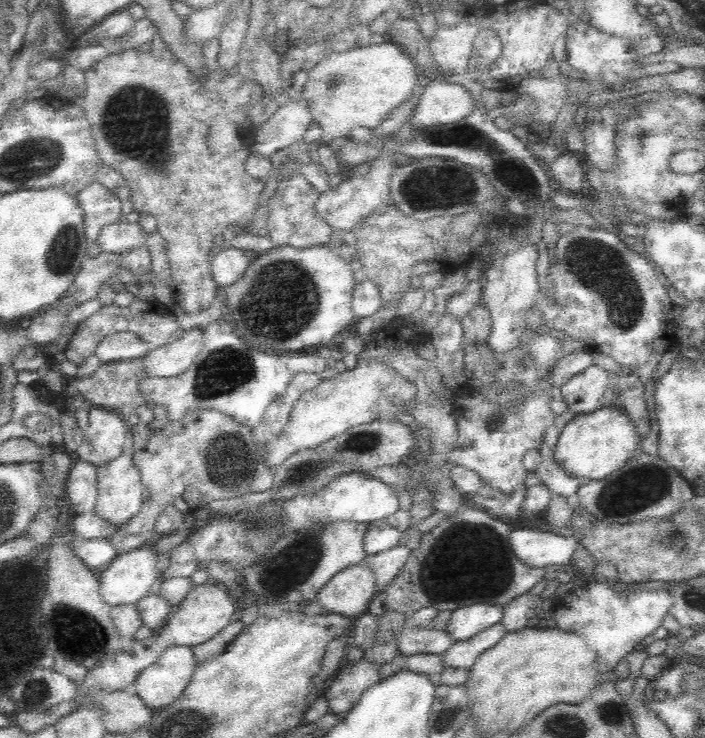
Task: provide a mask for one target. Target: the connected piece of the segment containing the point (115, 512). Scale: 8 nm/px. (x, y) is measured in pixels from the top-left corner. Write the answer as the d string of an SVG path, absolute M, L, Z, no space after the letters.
M120 454L112 462L97 467L97 499L93 512L96 516L103 518L106 523L120 527L128 523L130 518L140 510L144 502L142 499L144 489L141 474L134 466L132 455Z

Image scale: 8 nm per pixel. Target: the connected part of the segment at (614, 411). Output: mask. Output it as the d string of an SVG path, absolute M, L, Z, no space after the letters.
M600 406L594 412L575 415L564 426L554 448L553 459L570 476L604 480L626 464L632 453L639 448L639 444L634 425L622 409Z

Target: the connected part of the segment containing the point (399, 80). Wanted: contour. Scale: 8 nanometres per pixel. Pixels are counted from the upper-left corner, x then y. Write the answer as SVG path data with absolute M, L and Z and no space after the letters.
M385 42L322 57L307 74L301 94L313 123L323 130L316 144L326 144L342 136L348 138L352 128L375 129L390 111L409 98L412 87L419 83L421 74L413 63L412 55Z

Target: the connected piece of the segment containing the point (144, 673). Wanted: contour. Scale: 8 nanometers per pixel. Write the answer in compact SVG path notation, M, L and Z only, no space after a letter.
M191 647L165 648L156 662L138 673L135 691L151 710L169 707L190 682L196 663Z

